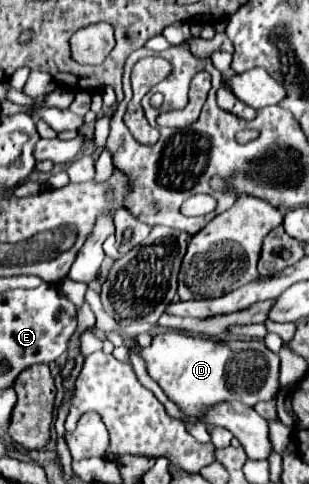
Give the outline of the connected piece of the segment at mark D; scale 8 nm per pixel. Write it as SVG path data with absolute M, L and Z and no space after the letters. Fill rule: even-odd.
M98 304L92 310L96 314L96 328L118 334L124 340L124 346L146 362L150 378L160 384L164 394L190 416L200 418L202 408L208 408L216 402L240 400L246 406L254 406L256 402L272 400L278 394L280 360L278 354L270 352L262 340L214 344L212 340L200 340L180 332L164 332L154 336L150 346L140 348Z

